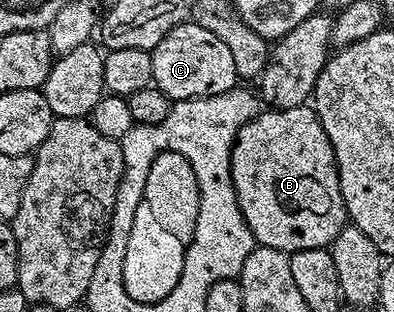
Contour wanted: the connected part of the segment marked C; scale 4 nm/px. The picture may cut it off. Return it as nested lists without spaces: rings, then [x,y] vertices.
[[[190,19],[168,31],[165,39],[150,50],[150,55],[153,59],[153,84],[172,102],[221,95],[236,88],[240,80],[229,47],[225,47],[213,31],[205,31],[205,27]]]

